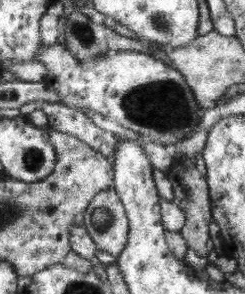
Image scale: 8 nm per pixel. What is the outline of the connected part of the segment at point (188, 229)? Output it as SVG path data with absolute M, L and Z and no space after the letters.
M178 151L172 154L172 164L167 178L173 183L174 203L185 212L185 225L181 229L180 234L185 238L189 248L194 249L203 259L209 255L207 241L210 238L209 224L212 222L211 204L209 188L203 175L197 170L192 162L184 159Z

